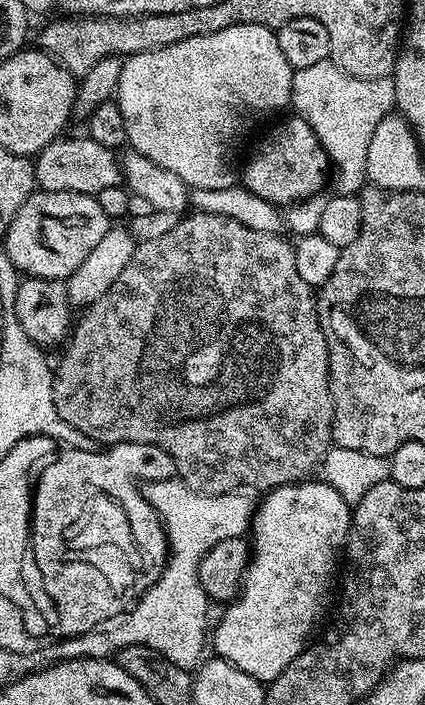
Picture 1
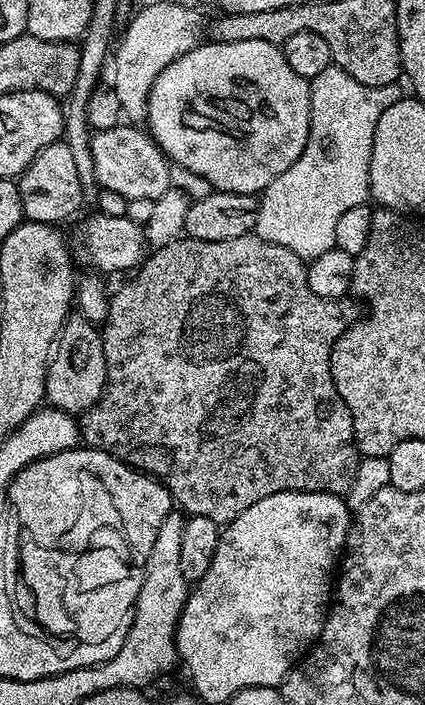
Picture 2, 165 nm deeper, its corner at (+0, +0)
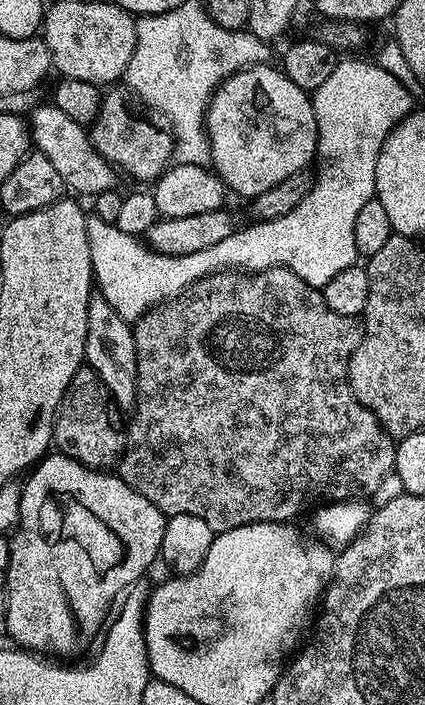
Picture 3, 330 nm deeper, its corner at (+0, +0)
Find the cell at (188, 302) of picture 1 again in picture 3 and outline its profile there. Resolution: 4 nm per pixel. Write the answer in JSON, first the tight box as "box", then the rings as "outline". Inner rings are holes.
{"box":[118,268,397,533],"outline":[[[267,268],[267,269],[266,269],[266,270],[262,270],[262,271],[261,271],[261,272],[246,272],[246,271],[243,271],[243,270],[225,270],[225,271],[222,271],[222,272],[215,272],[215,273],[214,273],[214,274],[210,274],[210,275],[209,275],[209,276],[203,276],[203,278],[202,278],[202,279],[200,279],[200,280],[196,280],[196,281],[194,281],[194,282],[193,282],[193,283],[192,283],[192,284],[190,284],[190,285],[188,285],[188,287],[187,287],[187,288],[185,288],[185,289],[184,289],[184,291],[183,291],[183,292],[181,292],[181,293],[180,293],[180,295],[179,295],[179,296],[175,296],[175,297],[174,297],[174,298],[173,298],[173,300],[166,300],[166,301],[164,301],[164,303],[163,303],[163,304],[161,304],[161,305],[159,305],[159,306],[157,306],[157,307],[155,307],[155,308],[153,308],[153,309],[152,309],[152,311],[151,311],[151,312],[148,312],[148,313],[146,313],[146,314],[145,314],[145,316],[142,316],[142,317],[140,317],[140,319],[139,319],[139,320],[137,320],[137,321],[135,321],[135,324],[134,324],[134,331],[135,331],[135,338],[136,338],[136,358],[137,358],[137,396],[136,396],[136,405],[135,405],[135,407],[134,407],[134,411],[133,411],[133,412],[132,412],[132,413],[131,413],[131,416],[130,416],[130,417],[132,417],[132,421],[130,421],[130,422],[129,422],[129,424],[128,424],[128,436],[127,436],[127,432],[126,432],[126,439],[125,439],[125,440],[124,440],[124,441],[123,441],[123,444],[122,444],[122,455],[121,455],[121,456],[120,456],[120,457],[119,457],[119,460],[118,460],[118,465],[119,465],[119,464],[120,464],[120,469],[118,469],[118,475],[119,475],[119,477],[120,477],[120,479],[121,479],[121,480],[124,480],[124,481],[125,481],[125,482],[126,482],[126,483],[128,483],[128,484],[129,484],[129,486],[131,486],[131,488],[133,488],[133,490],[135,490],[135,491],[136,491],[136,492],[137,492],[137,493],[138,493],[138,494],[142,494],[142,495],[143,495],[143,496],[145,496],[145,498],[147,498],[147,499],[148,499],[148,500],[149,500],[149,502],[151,502],[151,503],[152,503],[152,506],[153,506],[153,508],[157,508],[157,509],[158,509],[158,510],[162,510],[162,511],[163,511],[163,512],[164,512],[164,515],[165,515],[165,517],[168,517],[168,518],[169,518],[169,517],[172,517],[172,516],[174,516],[174,515],[180,515],[180,514],[188,514],[188,515],[193,515],[193,516],[195,516],[195,517],[197,517],[197,518],[202,518],[202,520],[203,520],[203,521],[205,521],[205,522],[208,522],[208,523],[209,523],[209,526],[210,526],[210,530],[212,530],[212,531],[213,531],[213,532],[215,532],[215,533],[217,533],[217,532],[225,532],[225,531],[226,531],[226,530],[234,530],[234,529],[235,529],[235,528],[237,528],[237,527],[238,527],[238,526],[246,526],[246,525],[247,525],[247,524],[253,524],[253,523],[254,523],[254,522],[270,522],[270,521],[271,521],[271,520],[274,520],[274,521],[277,521],[277,522],[292,522],[292,521],[295,521],[295,520],[296,520],[296,519],[297,519],[297,518],[296,518],[296,517],[295,517],[295,516],[296,516],[296,515],[298,515],[298,514],[299,514],[299,512],[304,512],[304,511],[306,511],[306,510],[307,510],[307,508],[309,508],[309,510],[312,510],[312,509],[315,509],[315,508],[316,508],[316,507],[317,507],[317,506],[323,506],[323,505],[326,505],[326,504],[330,504],[330,503],[333,503],[333,502],[335,502],[335,501],[338,501],[338,500],[358,500],[358,499],[361,499],[361,498],[370,498],[370,497],[371,497],[371,496],[373,496],[373,494],[375,494],[375,492],[376,492],[376,491],[377,491],[377,490],[378,490],[378,485],[379,485],[379,483],[381,483],[381,482],[382,482],[382,478],[386,478],[386,474],[390,474],[390,473],[391,473],[391,472],[392,472],[392,471],[394,471],[394,469],[395,469],[395,466],[396,466],[396,445],[397,445],[397,441],[396,441],[396,440],[395,440],[395,439],[393,439],[393,437],[391,437],[391,436],[389,436],[389,434],[388,434],[388,431],[387,431],[387,430],[386,430],[386,429],[384,429],[384,428],[383,428],[383,426],[382,426],[382,425],[381,425],[381,424],[380,424],[380,423],[379,423],[379,422],[378,422],[378,418],[377,418],[377,417],[376,417],[376,416],[375,416],[375,415],[374,415],[374,413],[372,413],[372,411],[371,411],[371,410],[369,410],[369,408],[367,408],[367,407],[366,407],[366,406],[362,406],[362,402],[358,402],[358,398],[357,398],[357,397],[356,397],[356,395],[355,395],[355,394],[354,394],[354,390],[353,390],[353,389],[352,389],[352,387],[351,387],[351,386],[350,386],[350,382],[349,382],[349,381],[348,381],[348,363],[349,363],[349,362],[350,362],[350,358],[351,358],[351,357],[352,357],[352,355],[353,355],[353,354],[354,354],[354,350],[355,350],[355,349],[356,349],[356,348],[357,348],[357,347],[358,347],[358,345],[360,345],[360,337],[361,337],[361,335],[362,335],[362,324],[361,324],[361,321],[360,321],[360,320],[359,320],[359,319],[357,319],[357,317],[355,317],[355,316],[343,316],[343,315],[342,315],[342,314],[334,314],[334,310],[330,310],[330,306],[326,306],[326,302],[325,302],[325,301],[324,301],[324,293],[323,293],[323,291],[321,291],[321,289],[318,289],[318,288],[315,288],[315,287],[314,287],[314,286],[310,286],[310,285],[309,285],[309,284],[308,284],[308,283],[306,283],[306,282],[305,282],[305,281],[304,281],[304,280],[303,280],[303,279],[302,279],[302,278],[298,278],[298,274],[294,274],[294,270],[290,270],[290,269],[289,269],[289,268]]]}

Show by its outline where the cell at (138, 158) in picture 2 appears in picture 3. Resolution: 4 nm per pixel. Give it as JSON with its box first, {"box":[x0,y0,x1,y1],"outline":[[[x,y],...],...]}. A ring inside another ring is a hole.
{"box":[30,102,117,198],"outline":[[[54,102],[37,103],[30,113],[30,140],[35,151],[40,152],[62,174],[65,189],[81,192],[85,198],[91,198],[97,192],[105,192],[116,188],[117,169],[108,163],[102,154],[92,144],[91,135],[86,131],[85,125],[74,122],[74,118],[68,117]]]}

